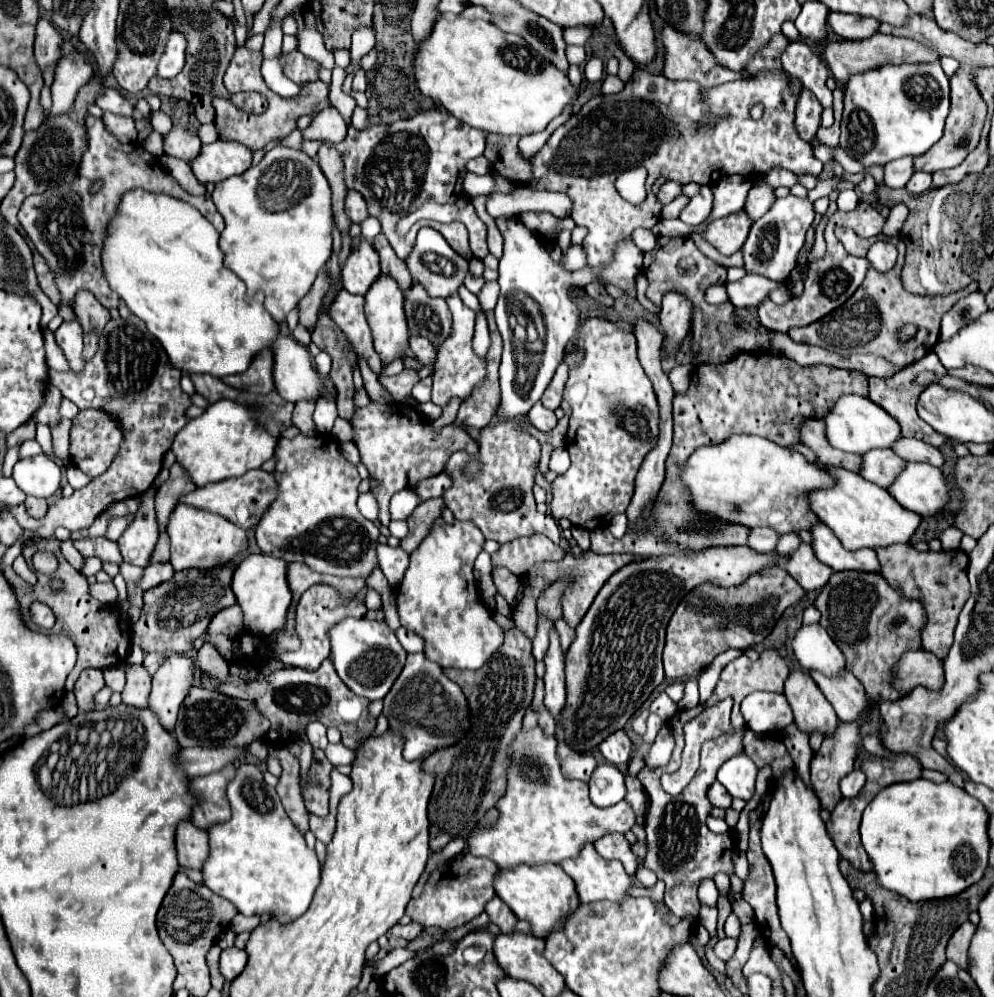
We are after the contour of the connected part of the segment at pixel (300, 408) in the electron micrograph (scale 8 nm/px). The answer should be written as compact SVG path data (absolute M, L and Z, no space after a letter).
M315 399L311 401L297 401L295 403L295 411L293 411L293 423L299 427L299 431L303 431L305 435L313 435L315 433L315 423L311 419L315 409Z

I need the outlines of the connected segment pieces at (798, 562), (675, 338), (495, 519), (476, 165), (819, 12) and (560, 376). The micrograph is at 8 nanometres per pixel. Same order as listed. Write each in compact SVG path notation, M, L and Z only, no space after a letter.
M801 543L791 555L787 555L785 569L805 591L821 589L833 573L831 567L817 561L809 543Z
M667 293L663 297L663 309L659 313L659 321L661 321L661 331L665 337L663 349L669 357L677 353L677 349L681 347L683 339L689 333L691 311L693 311L693 305L683 295Z
M499 413L493 415L489 425L485 425L477 439L479 459L483 463L483 471L477 479L469 481L461 475L461 465L469 459L465 451L453 453L445 463L445 473L449 473L449 477L453 479L453 485L443 493L445 505L453 511L455 519L473 521L483 531L485 539L493 539L497 543L507 543L533 533L543 533L553 543L559 543L561 537L557 519L537 511L533 485L535 469L541 459L541 447L531 433L523 431L523 427L529 425L531 421L527 415L519 415L515 419L501 419Z
M477 157L477 159L471 159L467 163L467 171L469 173L475 173L475 175L487 175L491 171L491 163L483 157Z
M807 1L803 3L799 17L795 19L795 27L803 37L821 41L827 35L827 13L829 9L823 3Z
M561 363L559 369L555 371L555 377L553 377L551 385L547 387L547 393L543 393L543 397L541 397L541 403L547 409L557 409L561 405L561 401L563 401L561 395L563 395L567 377L569 377L569 367L567 367L567 363Z

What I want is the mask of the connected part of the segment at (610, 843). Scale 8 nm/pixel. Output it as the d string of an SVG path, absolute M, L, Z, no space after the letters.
M609 833L609 835L601 837L599 841L595 841L595 849L605 859L617 859L617 861L621 861L623 867L625 867L625 871L627 871L627 875L635 877L637 857L633 855L631 845L623 837L623 833Z

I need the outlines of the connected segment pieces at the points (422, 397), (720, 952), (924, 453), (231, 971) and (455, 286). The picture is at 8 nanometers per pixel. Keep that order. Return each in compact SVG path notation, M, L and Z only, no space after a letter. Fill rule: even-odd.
M421 379L421 381L413 387L411 395L415 397L417 403L427 403L427 401L431 399L431 379Z
M723 937L723 939L719 939L719 941L715 943L713 951L715 951L715 955L717 955L719 959L729 961L729 959L733 957L733 953L735 953L735 945L737 945L735 939L731 939L731 937Z
M901 437L899 441L895 441L895 445L891 445L891 449L903 457L905 461L923 461L923 463L931 463L935 467L941 467L943 465L943 455L937 447L933 445L927 445L919 439L907 439L907 437Z
M237 947L223 949L219 969L227 981L233 981L237 975L241 975L245 965L247 965L247 951L237 949Z
M429 227L419 229L417 243L407 261L407 267L413 275L413 281L419 281L427 289L427 293L431 293L433 297L449 297L451 293L457 293L467 275L467 261L459 253L455 253L435 229L429 229ZM439 267L455 267L455 273L451 277L447 277L439 271Z

